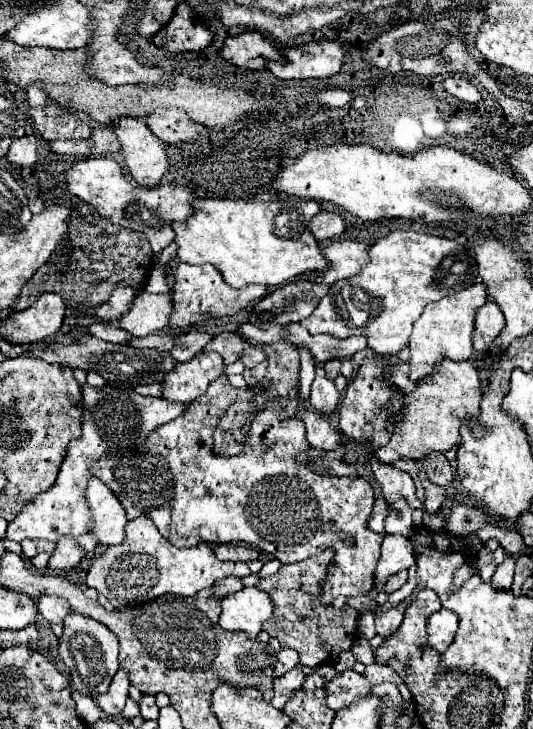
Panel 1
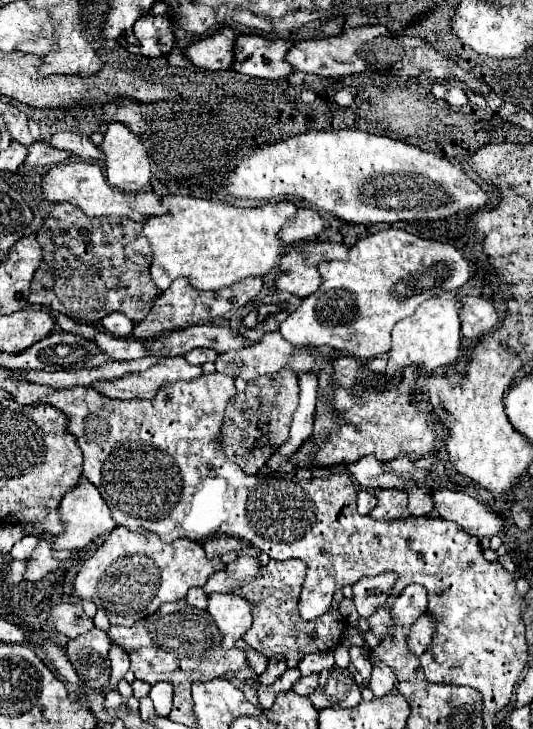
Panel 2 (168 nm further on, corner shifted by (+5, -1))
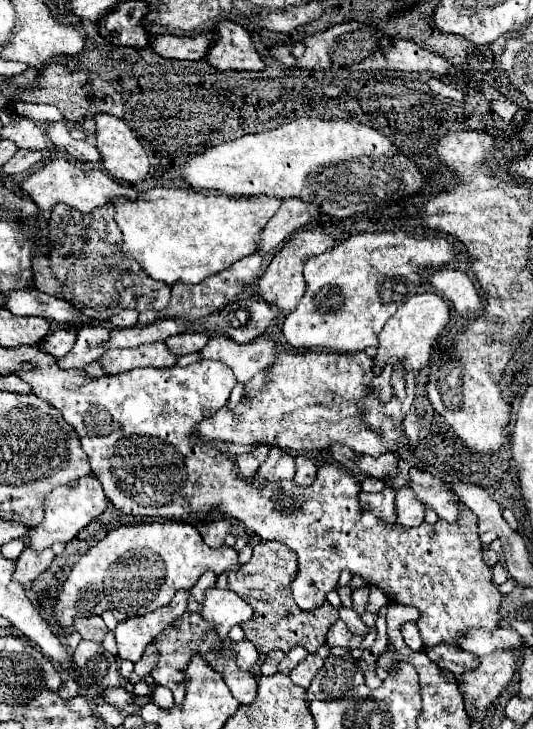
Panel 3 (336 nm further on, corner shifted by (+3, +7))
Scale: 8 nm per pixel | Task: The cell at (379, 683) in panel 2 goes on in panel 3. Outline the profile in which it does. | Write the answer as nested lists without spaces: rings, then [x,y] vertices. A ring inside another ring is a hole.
[[[342,607],[342,609],[340,609],[340,619],[348,625],[348,631],[350,631],[352,635],[356,635],[356,637],[366,637],[368,631],[370,631],[370,627],[364,625],[362,617],[360,617],[354,609]]]

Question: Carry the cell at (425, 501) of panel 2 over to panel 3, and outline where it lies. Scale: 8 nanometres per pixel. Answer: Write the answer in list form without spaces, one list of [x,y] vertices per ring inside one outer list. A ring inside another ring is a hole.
[[[404,485],[396,493],[396,513],[398,513],[398,523],[406,527],[416,527],[418,523],[424,521],[424,509],[426,505],[414,495],[414,491]]]

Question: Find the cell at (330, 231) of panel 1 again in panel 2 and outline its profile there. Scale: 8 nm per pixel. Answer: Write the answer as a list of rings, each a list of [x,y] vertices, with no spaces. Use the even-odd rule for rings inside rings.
[[[300,207],[294,219],[290,219],[286,227],[280,231],[280,241],[284,245],[306,241],[306,239],[316,237],[322,229],[324,229],[324,221],[320,219],[320,215],[310,207],[304,207],[304,209]]]

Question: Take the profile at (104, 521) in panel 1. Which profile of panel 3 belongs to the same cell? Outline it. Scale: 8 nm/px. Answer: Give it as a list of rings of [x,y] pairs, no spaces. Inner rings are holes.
[[[86,475],[66,487],[56,487],[46,497],[44,521],[30,529],[30,537],[28,537],[30,545],[34,547],[34,551],[42,551],[46,547],[52,547],[58,541],[68,543],[70,539],[74,539],[78,535],[78,531],[82,531],[90,521],[94,521],[106,509],[108,509],[108,499],[102,491],[102,483],[94,475]]]

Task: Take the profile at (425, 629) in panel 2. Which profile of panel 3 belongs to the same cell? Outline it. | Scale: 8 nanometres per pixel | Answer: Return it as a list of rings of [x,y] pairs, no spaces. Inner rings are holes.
[[[408,621],[402,625],[402,637],[404,637],[404,643],[412,649],[412,651],[422,651],[422,639],[420,639],[420,631],[416,627],[416,623]]]

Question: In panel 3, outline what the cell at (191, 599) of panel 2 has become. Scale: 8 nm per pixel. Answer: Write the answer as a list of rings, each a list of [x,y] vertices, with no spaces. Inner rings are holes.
[[[182,589],[174,595],[168,607],[160,607],[150,615],[142,615],[142,617],[134,617],[118,623],[118,627],[114,629],[116,643],[118,643],[118,657],[138,663],[146,645],[152,641],[152,637],[162,633],[166,625],[170,625],[180,613],[186,611],[190,597],[192,593]]]

